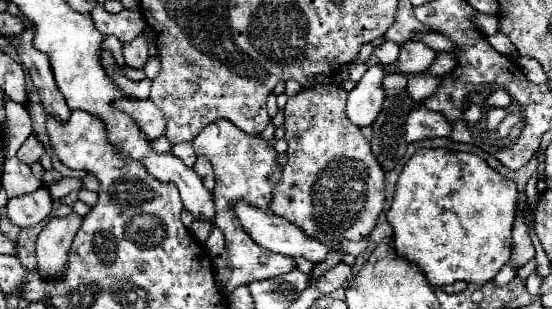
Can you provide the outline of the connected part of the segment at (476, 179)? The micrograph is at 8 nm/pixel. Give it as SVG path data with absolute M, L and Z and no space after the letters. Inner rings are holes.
M421 148L403 167L391 207L387 211L387 223L393 227L393 247L409 263L417 265L433 287L453 285L455 281L487 283L511 257L511 227L517 209L517 187L511 179L505 179L499 171L491 169L476 154L452 151L445 148Z

